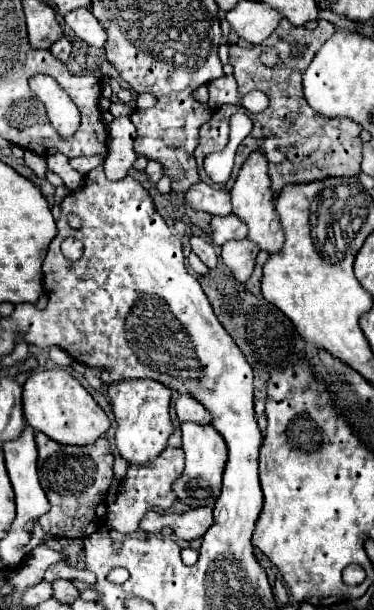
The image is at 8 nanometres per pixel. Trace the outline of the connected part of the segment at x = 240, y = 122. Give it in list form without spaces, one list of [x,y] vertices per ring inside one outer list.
[[[237,113],[231,119],[231,135],[235,135],[235,145],[239,145],[251,133],[251,119],[247,113]]]

